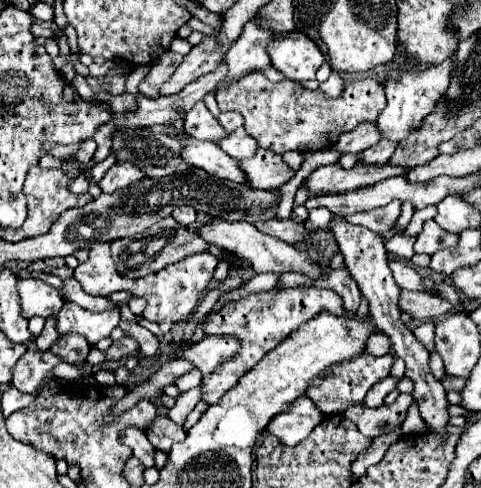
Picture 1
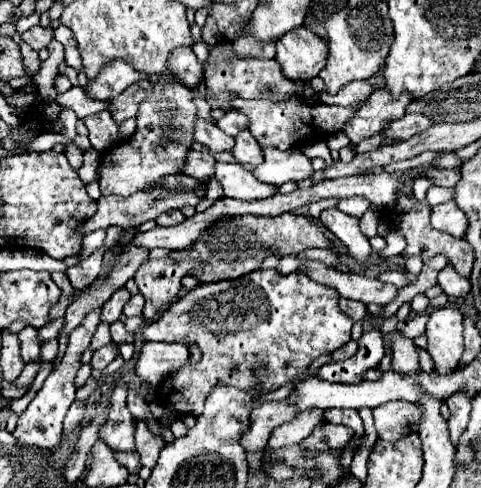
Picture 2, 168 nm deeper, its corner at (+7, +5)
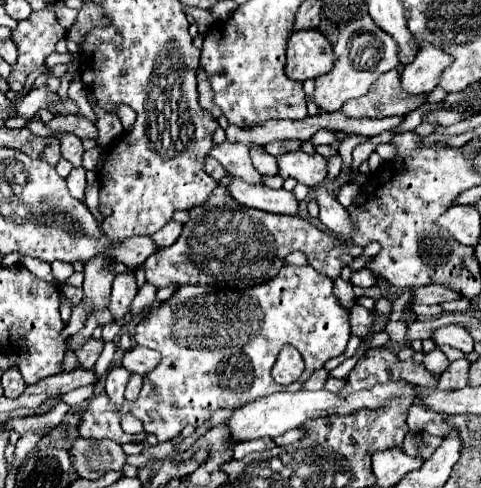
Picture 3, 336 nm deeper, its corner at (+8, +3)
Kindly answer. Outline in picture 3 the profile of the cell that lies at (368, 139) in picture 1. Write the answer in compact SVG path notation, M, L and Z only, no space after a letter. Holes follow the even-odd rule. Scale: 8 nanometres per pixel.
M422 46L414 62L404 66L400 82L402 90L408 92L410 96L430 94L438 86L440 70L444 70L444 66L448 66L450 62L452 60L442 50L434 46Z

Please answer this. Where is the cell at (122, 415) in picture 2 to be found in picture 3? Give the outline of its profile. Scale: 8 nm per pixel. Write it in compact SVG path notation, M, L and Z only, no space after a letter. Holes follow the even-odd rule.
M122 366L110 368L106 374L106 394L116 406L122 406L124 402L124 390L128 380L130 380L130 372L124 370Z

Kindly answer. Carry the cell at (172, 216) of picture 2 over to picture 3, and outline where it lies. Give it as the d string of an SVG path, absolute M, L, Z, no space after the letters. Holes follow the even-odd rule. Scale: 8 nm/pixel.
M170 220L164 228L160 228L156 234L152 234L152 240L160 246L160 248L168 248L176 242L176 238L180 236L180 230L182 230L182 222L176 222L176 220Z

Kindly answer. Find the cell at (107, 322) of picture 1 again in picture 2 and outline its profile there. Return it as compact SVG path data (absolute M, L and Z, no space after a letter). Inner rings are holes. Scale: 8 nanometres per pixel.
M119 288L117 292L113 292L113 296L105 302L105 306L103 306L103 312L101 312L101 320L103 322L117 322L119 320L119 316L121 316L121 312L123 312L123 306L125 306L125 302L131 298L131 294L129 294L129 290L127 288Z

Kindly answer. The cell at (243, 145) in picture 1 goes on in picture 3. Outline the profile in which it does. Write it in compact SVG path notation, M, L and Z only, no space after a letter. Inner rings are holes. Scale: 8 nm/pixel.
M250 144L250 156L252 156L254 168L260 174L276 174L276 160L264 148L260 148L258 144Z

